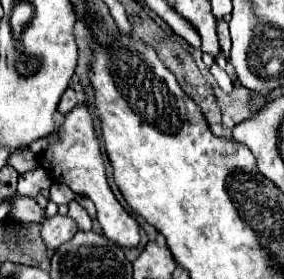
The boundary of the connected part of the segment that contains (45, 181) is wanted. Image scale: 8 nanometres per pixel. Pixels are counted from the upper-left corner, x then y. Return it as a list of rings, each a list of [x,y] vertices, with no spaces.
[[[37,168],[33,172],[27,172],[27,174],[19,176],[17,194],[21,194],[21,196],[37,196],[41,190],[51,188],[51,184],[53,184],[53,178],[49,176],[49,172],[45,168]]]

